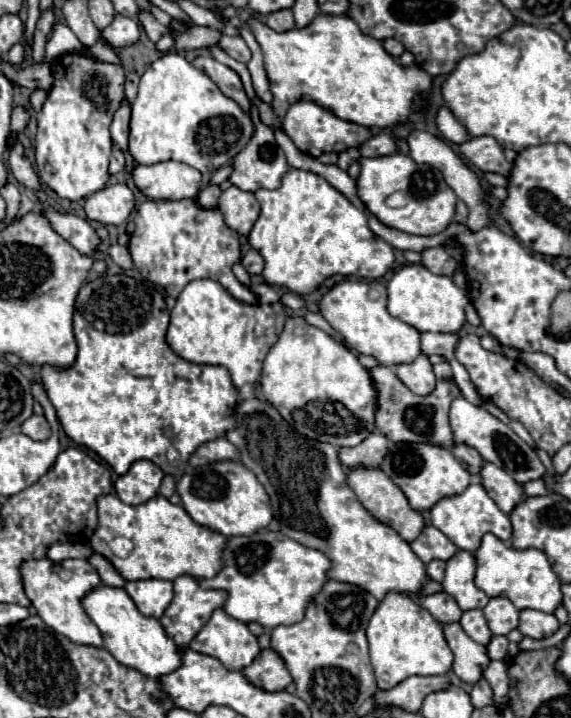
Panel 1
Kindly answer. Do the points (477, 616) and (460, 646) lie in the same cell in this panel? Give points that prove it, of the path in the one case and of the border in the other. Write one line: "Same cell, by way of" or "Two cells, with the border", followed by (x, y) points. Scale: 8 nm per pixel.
Two cells, with the border (459, 621), (465, 634), (471, 640), (485, 645)

